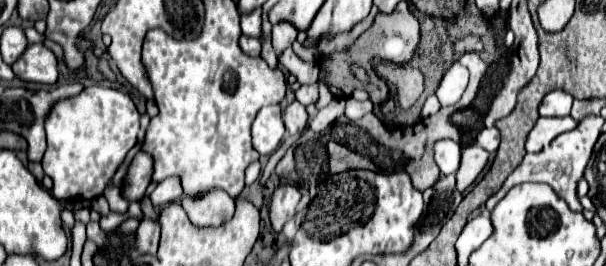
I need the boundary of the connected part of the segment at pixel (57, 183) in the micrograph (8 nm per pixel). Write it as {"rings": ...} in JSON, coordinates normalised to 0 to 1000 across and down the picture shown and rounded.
{"rings":[[[155,320],[135,335],[119,372],[96,380],[76,455],[79,560],[69,598],[73,650],[89,680],[86,733],[116,756],[152,756],[165,741],[211,568],[224,545],[228,492],[231,425],[221,380],[201,342]]]}

